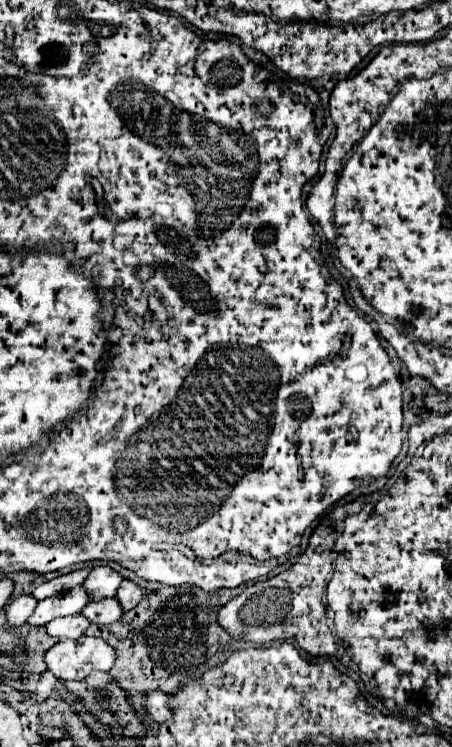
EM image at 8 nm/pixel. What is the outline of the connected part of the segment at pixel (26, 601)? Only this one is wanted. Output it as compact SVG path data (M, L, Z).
M22 594L20 598L12 600L12 604L8 606L8 622L16 622L16 626L22 626L34 612L38 600L32 594Z

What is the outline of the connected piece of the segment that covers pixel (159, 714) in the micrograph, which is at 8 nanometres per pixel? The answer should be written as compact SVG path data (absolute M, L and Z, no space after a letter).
M150 692L146 710L158 724L174 718L174 710L170 710L170 694L166 692Z

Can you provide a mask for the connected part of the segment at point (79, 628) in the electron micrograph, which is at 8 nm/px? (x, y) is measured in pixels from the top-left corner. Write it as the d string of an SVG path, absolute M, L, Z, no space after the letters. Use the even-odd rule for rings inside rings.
M72 614L66 618L54 618L52 622L46 624L46 630L50 636L56 638L78 638L86 632L90 622L86 620L84 614Z

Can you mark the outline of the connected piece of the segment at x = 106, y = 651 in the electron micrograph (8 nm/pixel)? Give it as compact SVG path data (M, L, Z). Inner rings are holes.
M86 634L78 640L60 640L46 652L48 670L60 680L84 680L92 672L108 672L114 660L116 650L104 638Z

